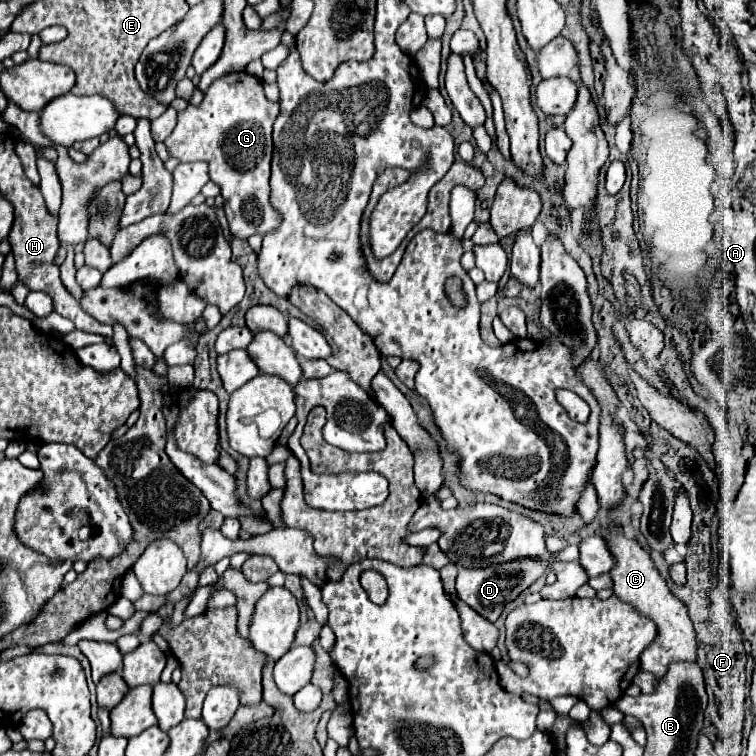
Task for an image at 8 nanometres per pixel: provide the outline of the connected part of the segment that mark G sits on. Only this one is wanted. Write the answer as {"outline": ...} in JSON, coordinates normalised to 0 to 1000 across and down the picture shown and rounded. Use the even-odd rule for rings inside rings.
{"outline":[[[325,95],[299,98],[280,108],[265,140],[249,138],[243,148],[235,148],[235,164],[225,183],[217,188],[230,209],[238,214],[259,214],[270,212],[278,220],[278,238],[294,249],[296,259],[296,280],[304,296],[307,312],[317,317],[328,317],[336,310],[354,310],[365,304],[373,294],[370,280],[357,270],[357,214],[360,214],[360,164],[370,148],[368,135],[357,135],[349,124],[349,108]]]}

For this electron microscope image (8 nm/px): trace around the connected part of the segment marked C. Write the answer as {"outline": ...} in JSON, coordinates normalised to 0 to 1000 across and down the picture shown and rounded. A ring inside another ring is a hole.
{"outline":[[[807,698],[804,704],[807,704],[804,725],[810,728],[810,733],[815,738],[812,757],[807,757],[807,762],[812,767],[812,786],[817,786],[823,794],[831,794],[833,799],[839,799],[839,804],[844,804],[844,810],[849,810],[852,815],[860,815],[870,828],[870,844],[865,847],[865,852],[860,852],[849,862],[849,884],[862,889],[873,899],[884,889],[884,878],[921,876],[923,849],[921,849],[918,825],[910,815],[907,799],[886,783],[884,772],[878,770],[878,765],[868,754],[865,743],[860,741],[860,733],[844,717],[828,712],[823,706],[823,698]]]}

